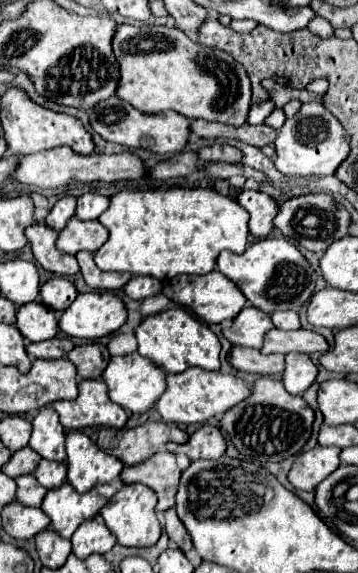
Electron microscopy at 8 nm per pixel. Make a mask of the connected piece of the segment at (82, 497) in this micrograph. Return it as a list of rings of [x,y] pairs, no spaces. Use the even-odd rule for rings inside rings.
[[[64,483],[62,487],[46,493],[40,509],[50,517],[50,529],[54,529],[60,537],[70,539],[76,527],[98,515],[114,493],[114,485],[96,485],[88,493],[78,493],[70,483]]]

